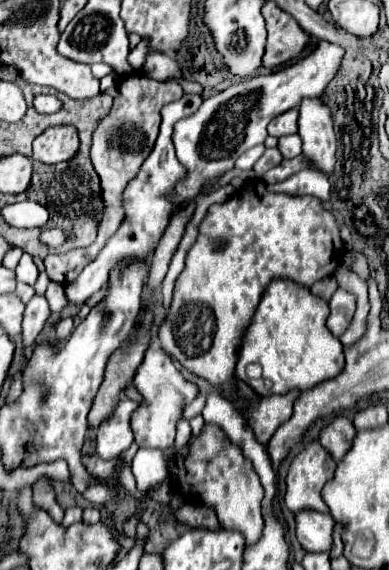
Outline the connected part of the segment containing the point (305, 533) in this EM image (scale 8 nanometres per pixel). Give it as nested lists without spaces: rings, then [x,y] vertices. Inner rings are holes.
[[[301,511],[297,519],[297,539],[307,553],[331,551],[335,521],[329,513]]]

